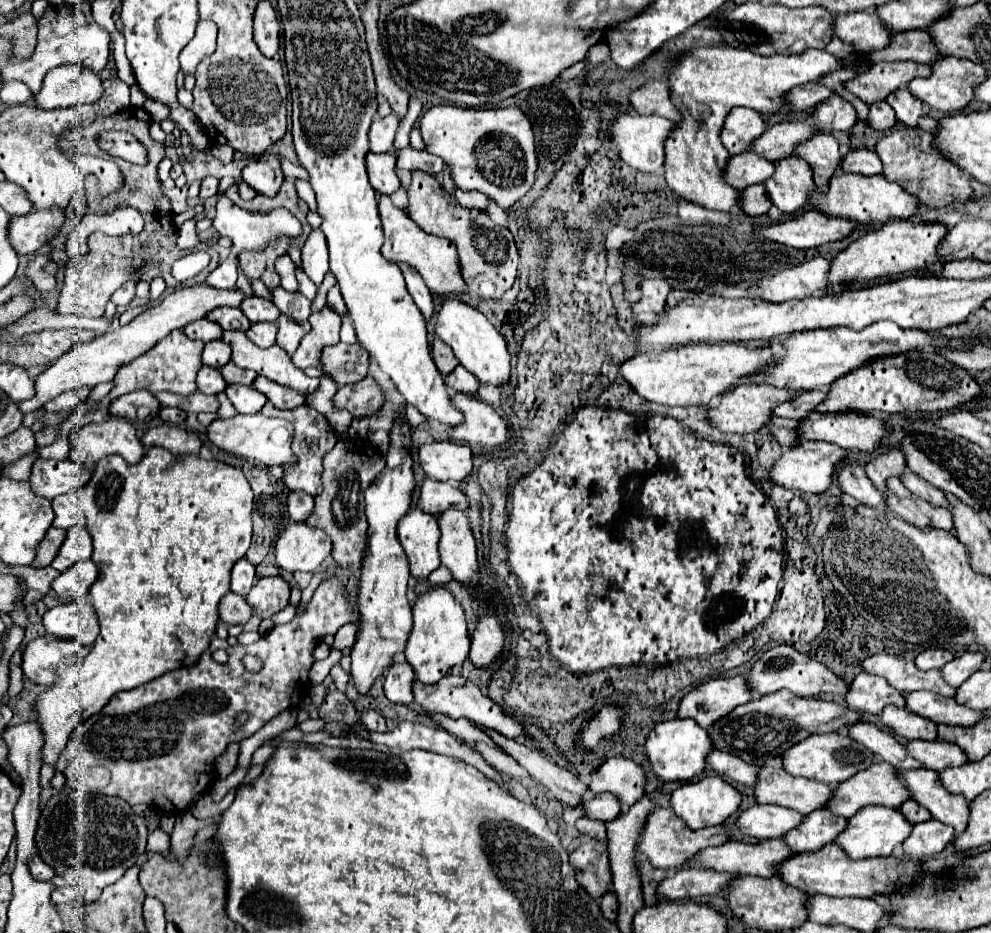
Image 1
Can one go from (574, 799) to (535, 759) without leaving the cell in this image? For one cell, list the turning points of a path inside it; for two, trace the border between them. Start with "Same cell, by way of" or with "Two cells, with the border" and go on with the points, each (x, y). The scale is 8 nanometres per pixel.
Same cell, by way of (555, 788)

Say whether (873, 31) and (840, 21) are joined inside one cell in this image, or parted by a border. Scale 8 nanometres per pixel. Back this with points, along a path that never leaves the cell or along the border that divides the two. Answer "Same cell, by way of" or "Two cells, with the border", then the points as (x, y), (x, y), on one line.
Same cell, by way of (852, 34)

